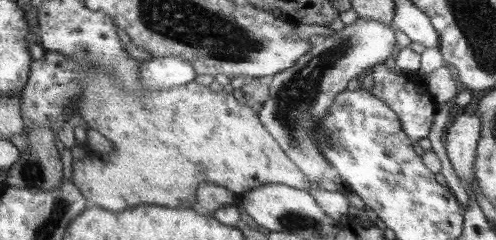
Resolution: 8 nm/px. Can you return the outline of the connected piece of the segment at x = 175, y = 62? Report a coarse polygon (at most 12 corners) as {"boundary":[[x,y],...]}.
{"boundary":[[150,56],[140,61],[142,89],[168,90],[197,78],[190,61]]}

